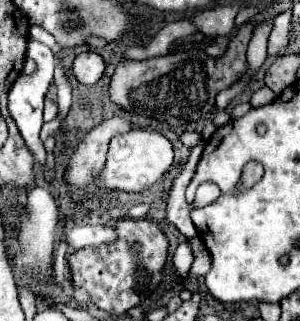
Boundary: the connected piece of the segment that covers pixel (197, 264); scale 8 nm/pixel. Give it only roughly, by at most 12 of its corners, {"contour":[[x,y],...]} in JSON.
{"contour":[[199,237],[189,239],[195,261],[189,277],[209,273],[211,255]]}

